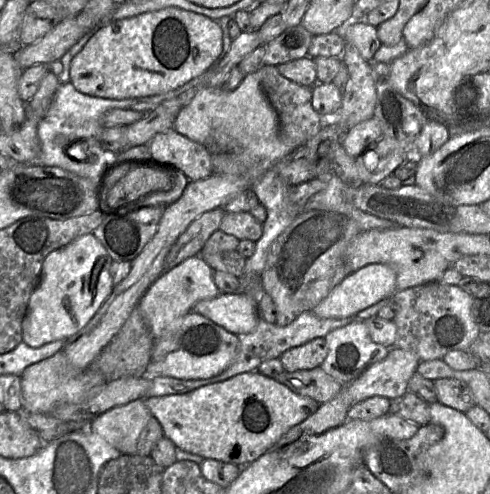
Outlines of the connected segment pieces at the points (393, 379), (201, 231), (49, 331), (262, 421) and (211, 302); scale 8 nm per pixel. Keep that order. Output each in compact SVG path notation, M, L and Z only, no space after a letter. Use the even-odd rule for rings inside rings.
M396 346L388 355L373 363L362 375L348 385L350 405L373 396L397 399L408 391L408 384L420 360L416 354Z
M216 208L203 213L180 235L163 262L162 273L189 257L199 255L210 236L219 229L226 211Z
M92 233L48 254L42 265L40 282L31 294L22 322L22 342L36 348L58 340L67 341L77 334L113 291L112 262L107 250Z
M257 371L239 374L222 382L205 385L187 393L146 397L143 400L151 415L161 425L163 435L170 439L174 443L175 447L191 454L199 455L204 459L214 459L222 462L232 463L238 467L245 467L257 460L270 448L272 448L272 446L276 444L285 433L287 433L292 427L306 420L309 416L315 413L320 406L320 404L314 399L298 395L292 392L285 385L277 382L275 379L266 377Z
M244 292L219 294L213 299L201 300L192 311L236 335L252 332L260 320L258 303Z

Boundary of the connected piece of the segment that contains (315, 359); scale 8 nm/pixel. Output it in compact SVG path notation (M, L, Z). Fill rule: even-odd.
M314 338L303 345L285 351L280 356L280 361L287 372L310 370L321 366L327 354L325 338Z

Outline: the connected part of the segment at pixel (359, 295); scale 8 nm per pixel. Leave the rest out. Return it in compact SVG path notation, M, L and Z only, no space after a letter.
M373 263L349 274L312 311L319 318L346 318L356 315L361 310L372 306L382 299L393 298L395 292L395 270L387 264Z

